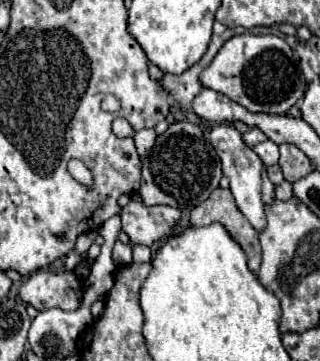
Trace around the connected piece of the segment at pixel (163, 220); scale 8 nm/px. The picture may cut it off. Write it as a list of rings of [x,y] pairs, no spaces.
[[[130,200],[120,218],[122,230],[132,244],[152,246],[156,240],[162,240],[172,232],[180,220],[180,210],[172,206],[146,206],[142,200]]]

